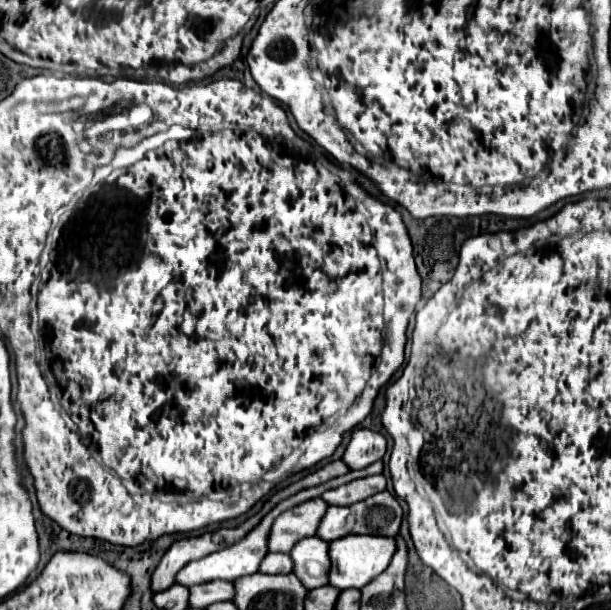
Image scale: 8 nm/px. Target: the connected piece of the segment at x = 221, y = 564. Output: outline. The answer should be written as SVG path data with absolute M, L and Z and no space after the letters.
M380 460L374 462L374 464L370 464L370 466L366 466L366 468L362 468L362 470L350 470L348 474L338 476L338 478L332 478L332 480L320 484L320 486L312 486L312 488L300 490L298 494L294 494L294 496L278 502L278 504L260 520L260 524L258 524L254 530L250 530L240 542L236 542L236 544L232 544L232 546L226 546L226 548L220 550L220 552L208 554L208 556L204 556L204 558L200 558L200 560L190 562L188 566L184 566L184 568L176 574L176 584L194 586L194 584L204 584L204 582L212 582L212 580L228 580L228 582L234 582L234 580L240 578L240 576L254 574L254 572L258 570L260 560L266 556L266 538L268 538L268 532L270 532L270 526L272 526L276 514L280 514L280 512L284 512L284 510L288 510L288 508L292 508L292 506L296 506L296 504L300 504L300 502L304 502L304 500L316 498L316 496L320 496L324 490L336 488L336 486L342 486L342 484L352 482L352 480L356 480L356 478L364 478L364 476L372 476L372 474L382 474L382 462L380 462Z

